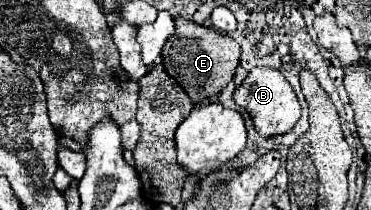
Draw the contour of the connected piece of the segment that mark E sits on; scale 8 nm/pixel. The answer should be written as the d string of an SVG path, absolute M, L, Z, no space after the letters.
M176 18L176 32L170 36L162 50L162 64L166 72L186 90L194 104L216 96L234 78L236 66L240 62L240 44L228 36L214 32L214 28L204 28L196 22Z

